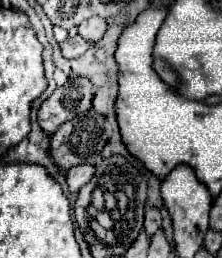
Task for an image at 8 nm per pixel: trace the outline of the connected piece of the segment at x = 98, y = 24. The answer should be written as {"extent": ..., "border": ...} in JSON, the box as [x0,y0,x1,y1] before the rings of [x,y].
{"extent":[78,16,108,42],"border":[[[94,16],[94,18],[88,18],[88,20],[84,20],[84,22],[78,24],[78,34],[82,38],[86,38],[88,42],[98,42],[104,36],[106,28],[108,28],[106,20]]]}

